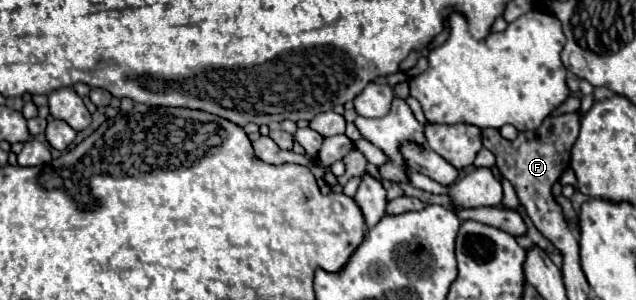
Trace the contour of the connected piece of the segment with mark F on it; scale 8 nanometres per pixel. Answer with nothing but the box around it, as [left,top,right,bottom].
[482,112,580,276]

